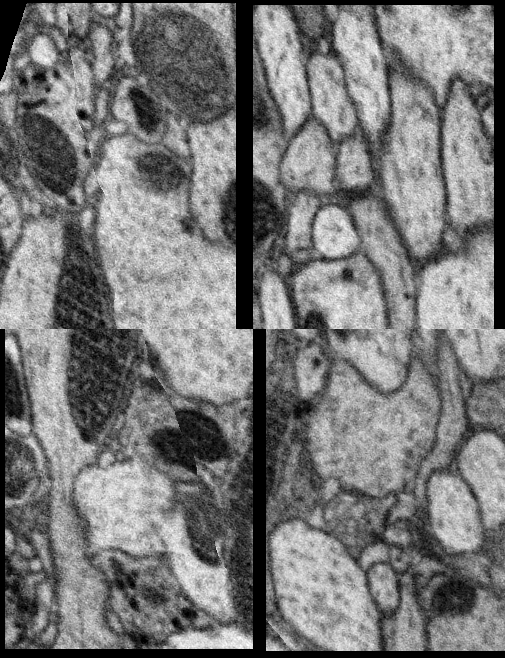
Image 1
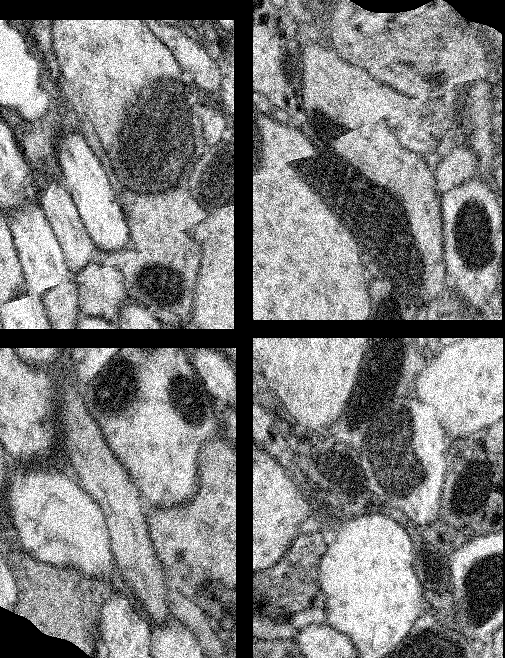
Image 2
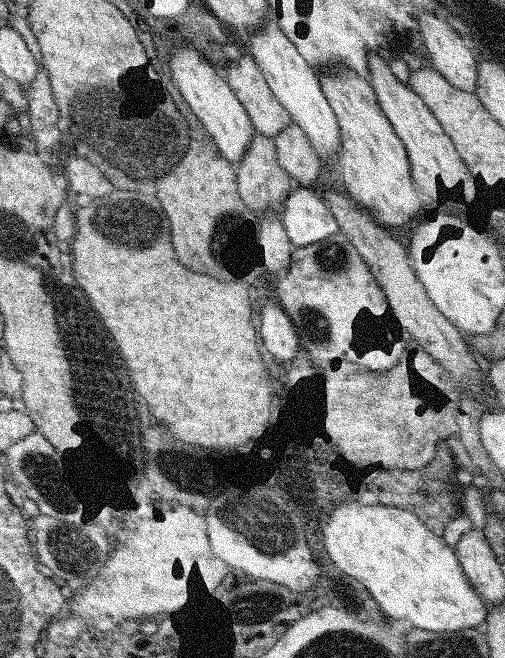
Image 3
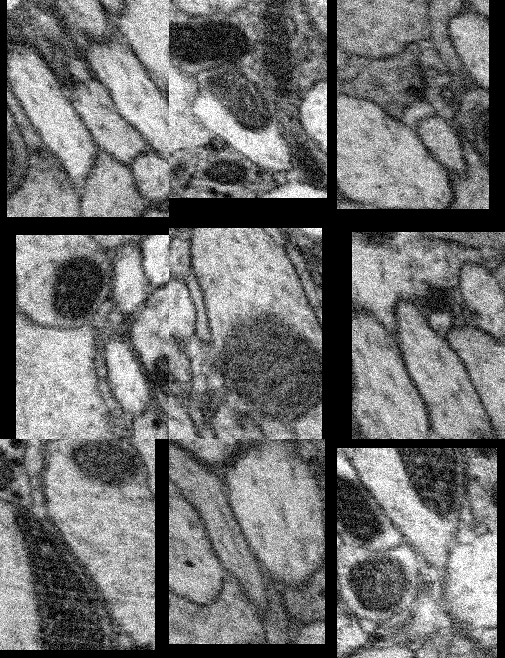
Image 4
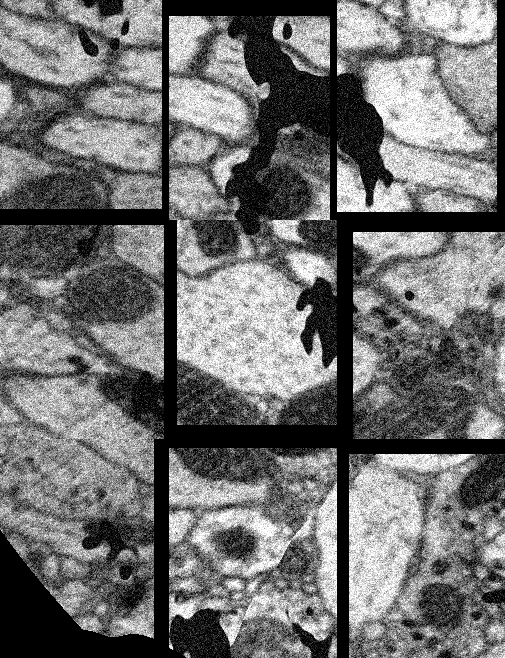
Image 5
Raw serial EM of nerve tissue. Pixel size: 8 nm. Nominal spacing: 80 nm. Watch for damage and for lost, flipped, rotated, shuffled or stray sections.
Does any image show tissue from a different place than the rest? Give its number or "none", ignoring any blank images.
none

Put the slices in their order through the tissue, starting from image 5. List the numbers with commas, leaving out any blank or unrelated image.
5, 2, 3, 4, 1

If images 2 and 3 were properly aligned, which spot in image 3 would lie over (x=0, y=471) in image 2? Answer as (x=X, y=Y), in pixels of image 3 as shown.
(x=448, y=212)

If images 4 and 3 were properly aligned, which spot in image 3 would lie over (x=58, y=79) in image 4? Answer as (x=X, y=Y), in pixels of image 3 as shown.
(x=211, y=58)

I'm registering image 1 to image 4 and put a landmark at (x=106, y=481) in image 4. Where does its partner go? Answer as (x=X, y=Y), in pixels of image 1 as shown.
(x=152, y=191)

